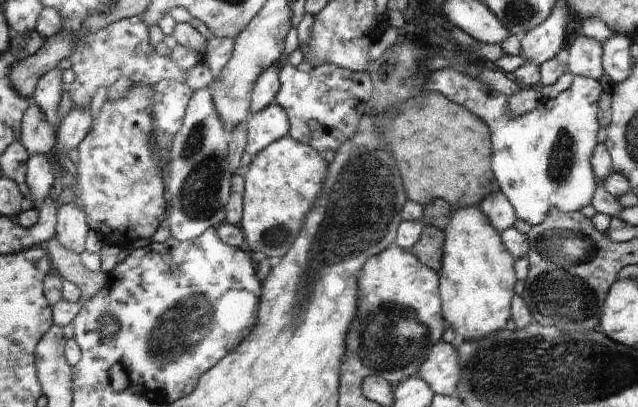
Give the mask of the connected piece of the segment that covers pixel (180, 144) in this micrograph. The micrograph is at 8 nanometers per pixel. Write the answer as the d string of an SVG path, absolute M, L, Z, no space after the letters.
M210 88L193 91L182 129L173 137L168 163L166 194L170 203L170 235L184 242L199 237L206 229L217 228L226 221L232 171L227 159L229 136L226 125L217 115Z

